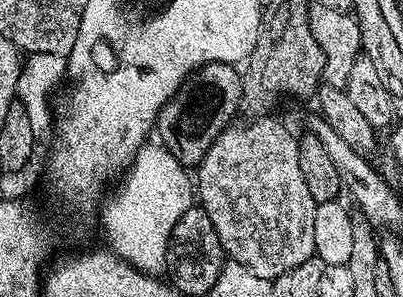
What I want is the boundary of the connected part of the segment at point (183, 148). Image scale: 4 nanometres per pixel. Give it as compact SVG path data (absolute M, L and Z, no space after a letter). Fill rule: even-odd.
M205 64L203 68L198 68L194 72L191 72L189 76L183 80L182 84L178 88L178 91L174 93L174 98L169 100L161 110L158 111L158 119L156 121L156 136L160 141L163 148L166 148L172 153L177 160L184 166L196 166L204 158L204 154L208 154L208 150L212 146L212 142L216 142L216 138L221 134L224 129L231 127L234 115L239 115L242 107L242 72L233 64Z

